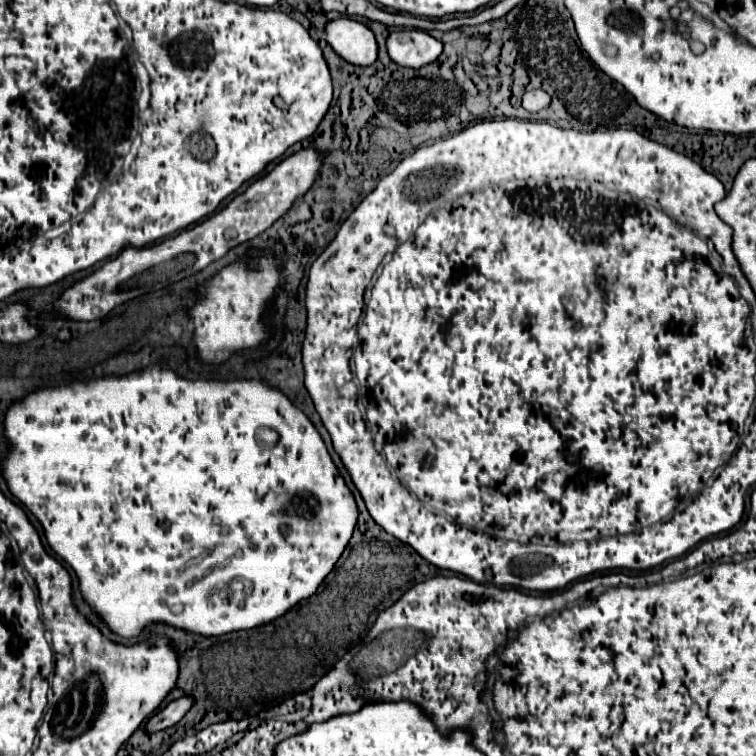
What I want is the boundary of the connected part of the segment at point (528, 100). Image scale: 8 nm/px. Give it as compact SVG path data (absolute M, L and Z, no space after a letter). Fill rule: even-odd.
M530 90L522 98L522 108L528 112L540 112L550 104L550 96L544 90Z

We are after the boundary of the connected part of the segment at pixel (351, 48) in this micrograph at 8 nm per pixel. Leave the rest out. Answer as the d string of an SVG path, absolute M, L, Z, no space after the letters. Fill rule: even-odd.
M350 18L330 20L324 28L326 42L350 64L370 66L376 60L376 38L368 26Z

